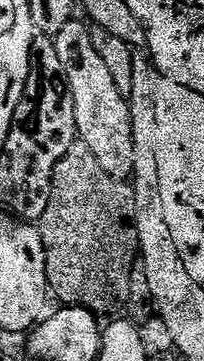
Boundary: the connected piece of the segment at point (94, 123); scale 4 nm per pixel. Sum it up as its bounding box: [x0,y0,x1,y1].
[53,22,134,181]

